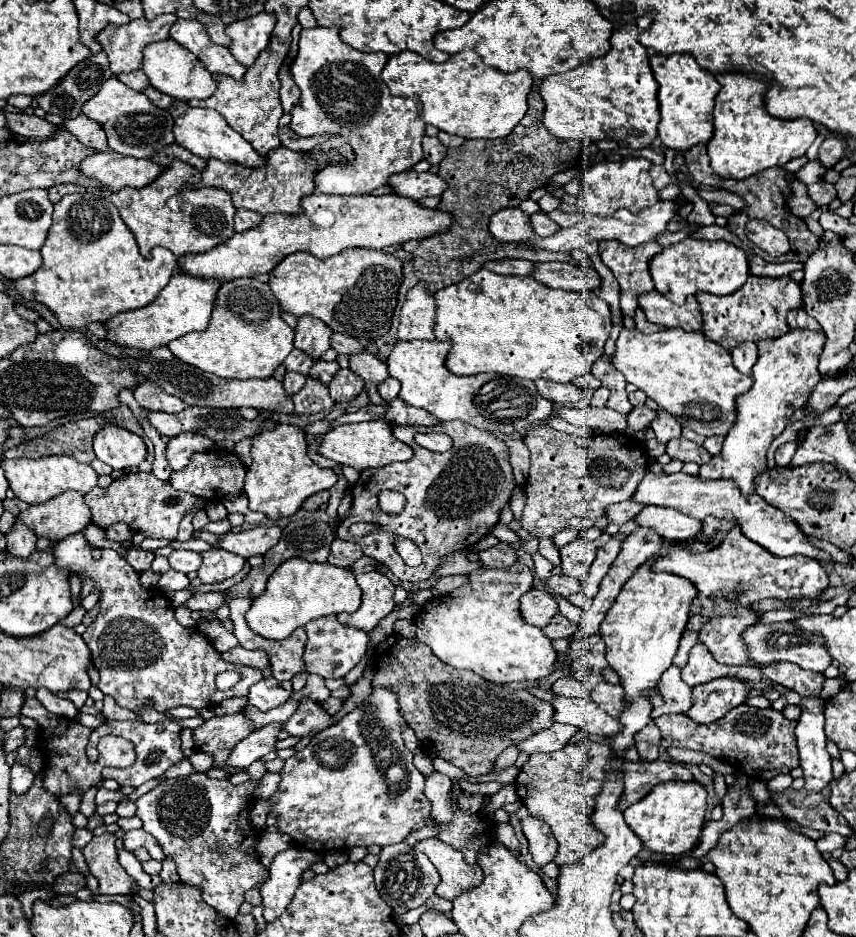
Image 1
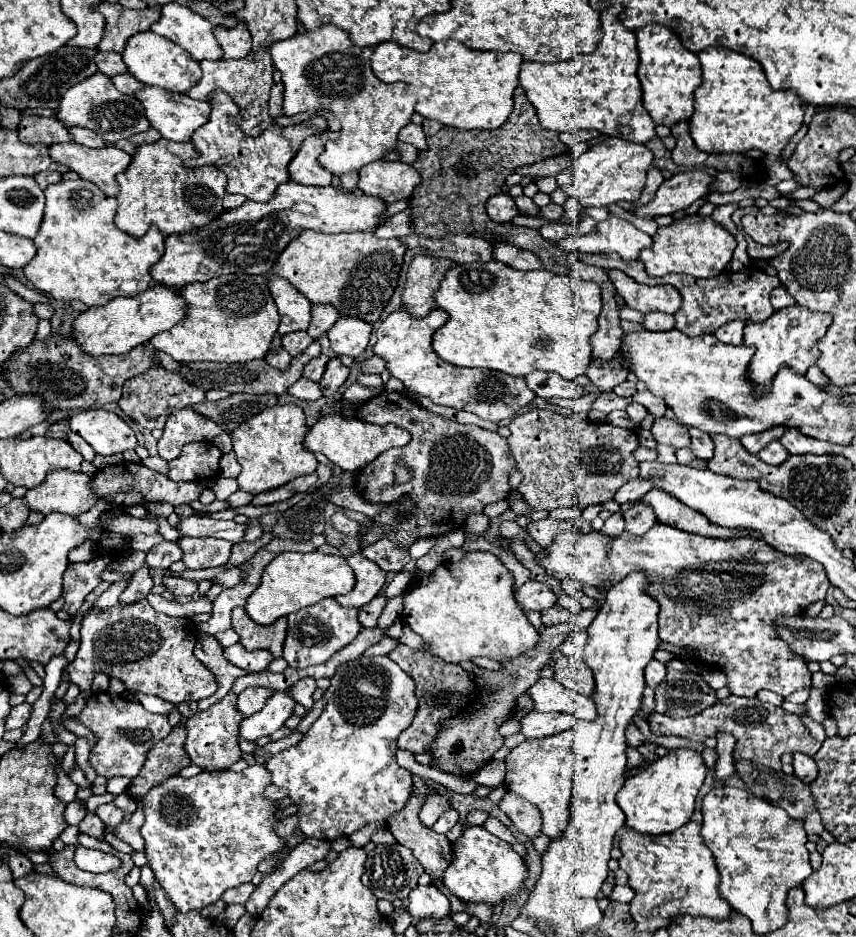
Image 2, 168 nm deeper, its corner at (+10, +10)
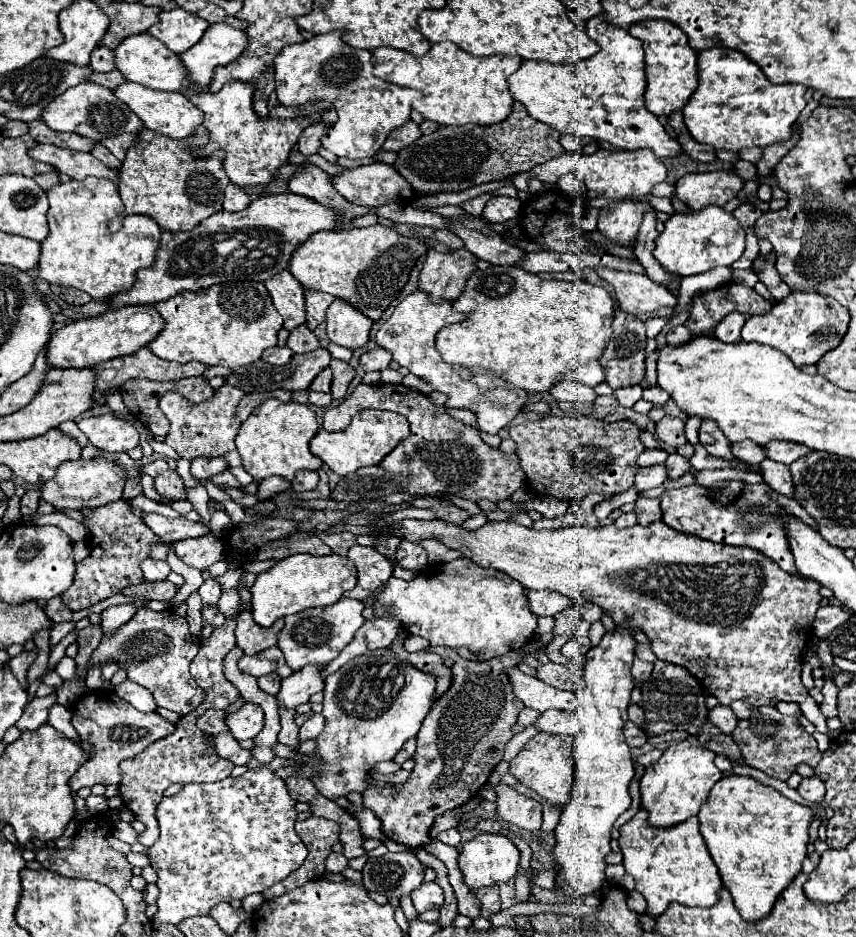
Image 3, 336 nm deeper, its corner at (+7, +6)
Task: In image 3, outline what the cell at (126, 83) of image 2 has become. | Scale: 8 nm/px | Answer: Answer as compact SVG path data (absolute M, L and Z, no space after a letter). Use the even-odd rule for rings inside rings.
M113 69L113 71L109 71L109 73L91 73L89 75L89 81L93 81L93 83L97 83L97 85L103 85L103 87L107 87L107 89L115 89L115 87L119 87L121 83L125 83L125 77L121 77L121 73L117 73L117 69Z

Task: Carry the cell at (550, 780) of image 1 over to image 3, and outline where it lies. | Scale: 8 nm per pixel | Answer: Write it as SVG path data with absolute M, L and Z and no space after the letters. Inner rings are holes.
M537 733L533 739L529 739L519 755L509 763L511 775L515 775L521 783L537 791L541 797L545 797L553 805L565 807L571 797L571 785L573 785L573 737L567 735L553 735L553 733Z

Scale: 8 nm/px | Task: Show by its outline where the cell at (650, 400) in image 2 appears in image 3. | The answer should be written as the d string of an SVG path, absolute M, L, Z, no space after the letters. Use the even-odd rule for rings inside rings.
M655 385L655 387L647 387L643 391L643 399L645 401L651 401L653 405L663 405L669 399L669 393L665 393L659 385Z

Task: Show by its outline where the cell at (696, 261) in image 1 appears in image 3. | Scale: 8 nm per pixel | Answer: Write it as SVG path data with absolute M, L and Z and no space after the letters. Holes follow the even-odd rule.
M711 205L699 213L693 209L687 209L685 213L681 211L673 213L665 223L665 231L657 237L655 259L669 273L685 277L705 273L719 265L731 267L731 263L735 263L743 255L743 249L745 249L745 229L731 213L723 211L723 207Z

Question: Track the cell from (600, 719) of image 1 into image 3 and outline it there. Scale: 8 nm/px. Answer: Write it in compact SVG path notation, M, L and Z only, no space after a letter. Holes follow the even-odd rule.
M517 667L505 669L507 677L513 685L513 693L525 707L547 711L547 709L561 709L561 711L575 711L579 707L577 695L573 691L557 691L547 683L539 681L537 677L521 673Z

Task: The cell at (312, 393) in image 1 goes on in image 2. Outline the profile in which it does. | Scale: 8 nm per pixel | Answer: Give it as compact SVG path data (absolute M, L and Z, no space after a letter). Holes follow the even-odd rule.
M300 377L290 389L288 389L288 395L296 397L296 399L302 399L302 401L318 401L322 397L322 391L320 391L320 385L306 379L306 377Z

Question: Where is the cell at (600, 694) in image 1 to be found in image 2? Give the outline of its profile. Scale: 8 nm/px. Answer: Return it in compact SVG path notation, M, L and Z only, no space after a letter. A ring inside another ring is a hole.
M562 657L554 663L554 673L558 683L562 683L566 689L574 689L582 695L592 697L594 693L594 673L590 673L590 667L578 659L578 657Z

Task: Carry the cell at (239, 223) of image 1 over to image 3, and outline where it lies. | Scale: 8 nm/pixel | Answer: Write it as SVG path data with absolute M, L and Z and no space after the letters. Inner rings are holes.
M229 183L225 189L225 201L223 201L223 209L225 211L241 211L251 203L251 197L247 193L241 193L241 189L237 189L237 185Z

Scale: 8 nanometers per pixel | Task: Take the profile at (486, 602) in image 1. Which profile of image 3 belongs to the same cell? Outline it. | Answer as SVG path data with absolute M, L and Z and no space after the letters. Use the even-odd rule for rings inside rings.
M455 559L451 563L435 563L423 569L415 579L403 581L391 577L383 591L373 601L375 617L383 615L385 609L391 609L391 617L401 621L401 625L411 635L421 635L431 641L431 645L443 645L443 647L467 647L471 653L481 653L483 661L503 655L509 649L521 649L525 643L529 643L535 635L537 627L537 615L531 613L527 605L525 587L519 581L513 581L509 575L481 569L471 559Z

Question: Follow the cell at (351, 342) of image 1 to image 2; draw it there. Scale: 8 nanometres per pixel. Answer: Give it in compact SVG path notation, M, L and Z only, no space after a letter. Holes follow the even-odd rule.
M312 305L312 323L308 327L308 333L312 339L318 339L326 335L332 325L338 321L338 311L332 305Z

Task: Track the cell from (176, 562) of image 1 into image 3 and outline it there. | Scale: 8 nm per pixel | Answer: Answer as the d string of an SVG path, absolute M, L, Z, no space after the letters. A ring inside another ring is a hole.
M157 559L143 561L141 569L147 581L161 581L161 579L167 579L167 575L171 573L171 567L167 565L167 561L157 561Z

